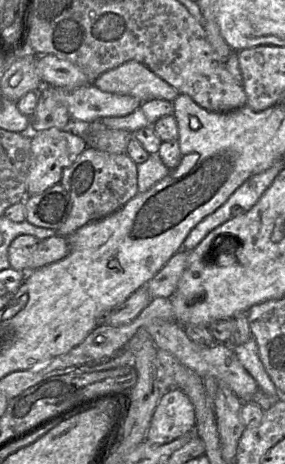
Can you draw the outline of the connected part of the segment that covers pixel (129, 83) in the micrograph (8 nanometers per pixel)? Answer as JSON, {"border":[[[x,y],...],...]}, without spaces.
{"border":[[[133,60],[102,73],[94,84],[101,91],[131,96],[142,102],[151,99],[172,102],[179,95],[148,67]]]}

